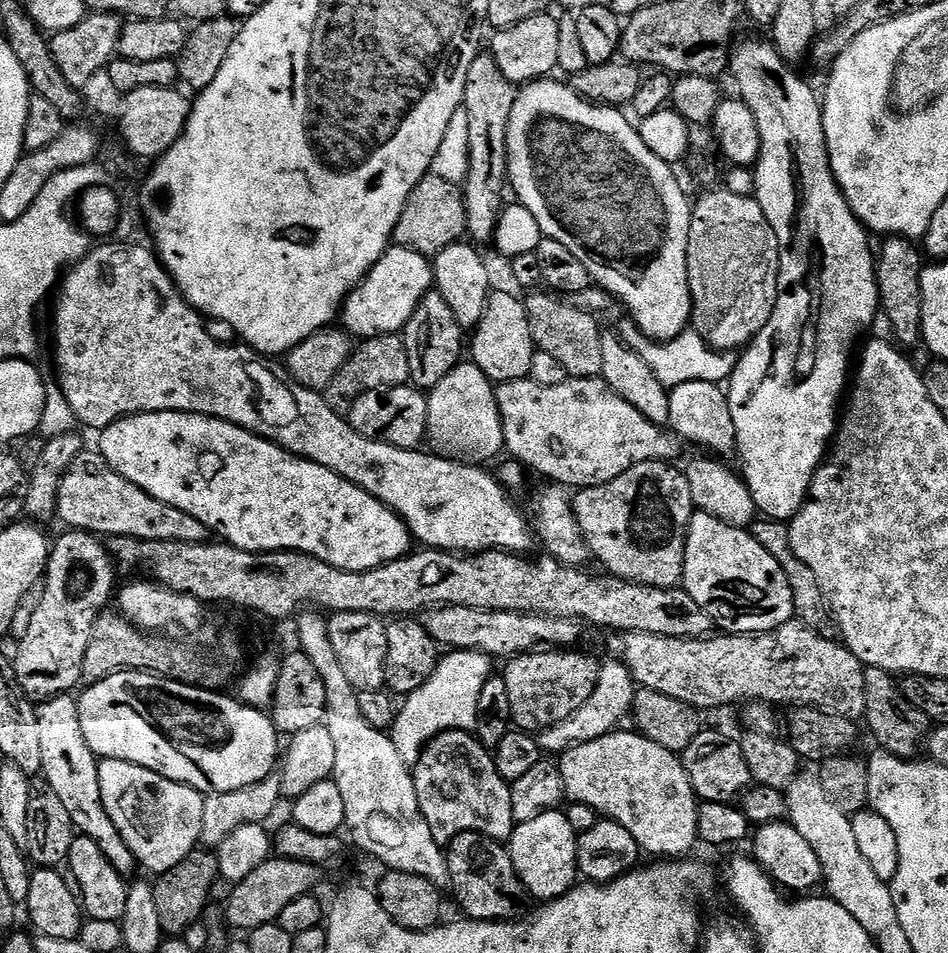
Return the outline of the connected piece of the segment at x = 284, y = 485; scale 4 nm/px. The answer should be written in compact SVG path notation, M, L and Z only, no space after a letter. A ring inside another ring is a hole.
M140 412L136 416L124 416L120 420L116 420L109 428L103 429L99 436L98 451L100 455L106 458L106 462L110 462L110 466L115 472L122 474L122 478L134 482L134 486L146 490L146 494L150 494L170 506L178 506L178 510L186 510L186 514L194 514L194 518L198 518L198 522L202 522L209 533L216 535L217 532L220 535L217 537L221 541L233 544L236 548L251 552L304 552L306 555L318 558L335 568L361 572L377 568L386 562L394 562L399 556L408 555L413 547L412 534L404 525L404 518L366 490L354 486L354 482L326 470L326 466L318 466L313 460L306 460L302 456L295 456L292 452L287 452L284 448L276 445L273 440L267 440L250 430L239 428L237 424L219 420L216 416L199 416L193 412Z

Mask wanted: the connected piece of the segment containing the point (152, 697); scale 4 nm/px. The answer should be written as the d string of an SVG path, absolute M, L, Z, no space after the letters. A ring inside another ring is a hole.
M147 670L115 672L112 676L99 680L96 684L87 685L83 690L85 692L78 696L82 734L85 735L90 750L97 758L125 760L131 764L137 764L146 770L157 772L159 776L166 777L173 784L185 784L195 788L201 794L238 791L252 787L277 771L278 761L282 756L282 737L272 724L271 715L259 708L251 708L250 705L241 702L239 699L233 698L231 700L230 697L223 696L225 694L223 691L197 688L195 684L183 684L181 680L170 680L166 676L157 676L156 673Z

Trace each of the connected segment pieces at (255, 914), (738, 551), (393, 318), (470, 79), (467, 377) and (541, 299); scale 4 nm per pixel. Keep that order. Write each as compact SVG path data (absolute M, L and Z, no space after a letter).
M269 858L258 866L258 870L246 874L246 878L235 881L232 893L228 896L228 920L244 934L258 926L275 924L279 921L282 910L294 902L294 898L302 898L313 891L312 888L320 880L321 869L314 864L305 864L303 860L286 860Z
M699 510L693 511L686 538L684 551L684 579L682 587L685 592L710 614L717 629L733 636L751 636L757 632L769 632L778 626L789 623L794 616L794 594L782 566L752 537L751 531L735 528L710 514Z
M399 246L389 247L368 272L367 278L345 300L342 309L343 331L353 338L403 333L424 295L433 291L432 266L433 261L429 257L414 250Z
M481 54L474 58L474 62L470 62L470 71L466 74L466 90L464 91L464 102L462 107L466 110L466 118L470 118L470 170L468 171L468 177L465 178L464 183L462 185L462 191L464 193L464 201L466 202L466 222L468 223L468 231L467 235L471 237L473 241L476 240L488 240L491 241L493 237L496 235L496 227L500 225L500 214L502 209L505 207L506 199L504 200L504 188L506 192L506 185L508 184L508 147L506 146L506 126L510 122L510 110L514 110L514 102L516 101L516 94L518 88L517 85L512 84L510 82L510 78L506 78L506 74L502 74L502 70L498 70L498 62L494 62L494 58L490 54Z
M470 360L456 368L435 385L428 394L427 406L429 449L433 455L461 464L483 465L504 448L501 412L493 381Z
M545 292L531 293L525 299L525 308L527 310L527 320L530 322L532 340L535 342L537 349L546 354L551 354L563 368L566 370L571 379L586 380L597 379L602 375L602 342L603 329L600 328L597 320L599 320L593 313L580 311L574 307L570 302L560 301L559 297Z

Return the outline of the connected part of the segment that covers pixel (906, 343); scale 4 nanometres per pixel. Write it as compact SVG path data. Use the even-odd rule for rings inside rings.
M889 237L876 256L876 281L879 286L880 309L890 320L895 343L909 350L922 342L921 326L921 274L924 269L923 255L919 247L907 237Z

